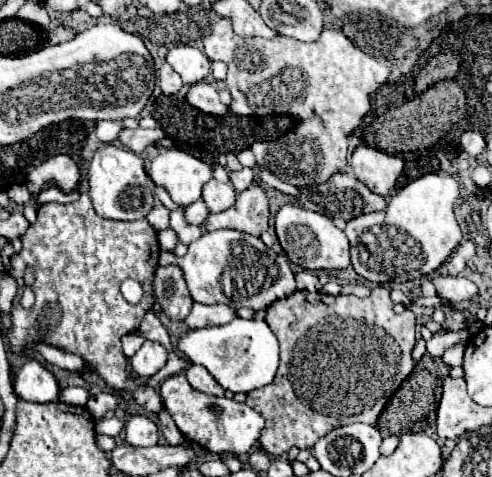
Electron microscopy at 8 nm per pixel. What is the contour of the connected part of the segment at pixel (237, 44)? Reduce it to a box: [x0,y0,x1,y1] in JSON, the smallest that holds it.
[204,19,390,187]

